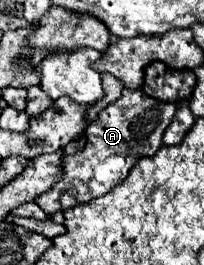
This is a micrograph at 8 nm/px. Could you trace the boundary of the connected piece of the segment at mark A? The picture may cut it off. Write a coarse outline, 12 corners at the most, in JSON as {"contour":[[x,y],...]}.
{"contour":[[141,90],[87,126],[63,178],[51,216],[121,184],[161,148],[177,104]]}

